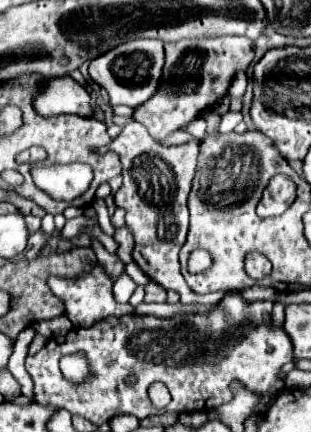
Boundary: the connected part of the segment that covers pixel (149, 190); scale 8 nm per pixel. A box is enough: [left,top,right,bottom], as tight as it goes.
[105,122,225,304]

